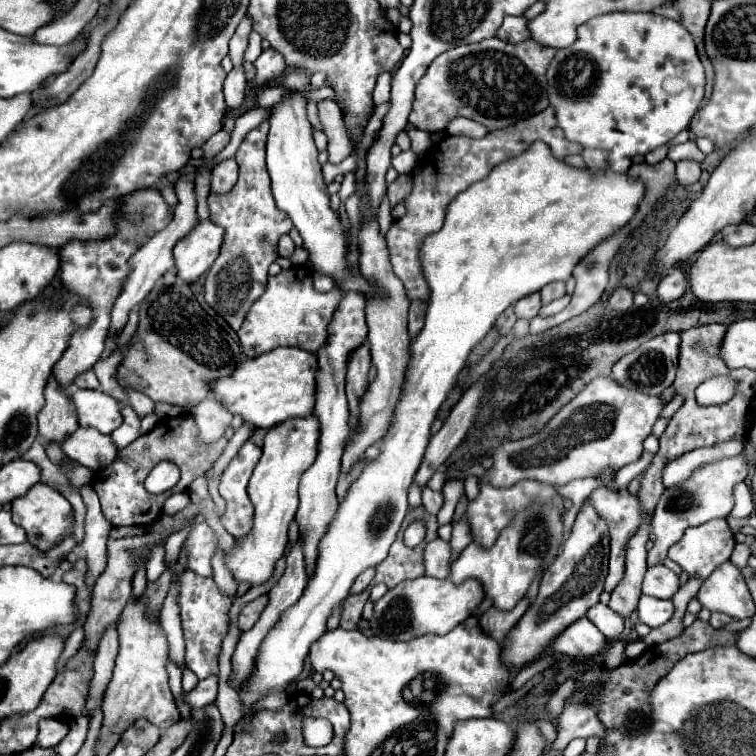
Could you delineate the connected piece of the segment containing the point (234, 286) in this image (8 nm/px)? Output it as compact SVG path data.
M263 122L251 130L237 150L239 180L227 194L209 196L211 222L225 228L225 238L221 252L205 278L205 300L207 304L223 316L233 330L239 330L251 304L261 296L267 282L267 268L275 262L277 240L287 234L293 224L287 214L283 214L271 196L269 174L265 168L265 142L267 142L269 122Z

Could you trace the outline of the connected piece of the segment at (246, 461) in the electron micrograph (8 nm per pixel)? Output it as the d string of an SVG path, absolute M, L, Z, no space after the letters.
M251 440L245 442L219 482L219 494L227 504L221 516L221 524L235 538L245 536L251 530L253 506L247 496L247 482L259 458L261 458L261 448L255 446Z

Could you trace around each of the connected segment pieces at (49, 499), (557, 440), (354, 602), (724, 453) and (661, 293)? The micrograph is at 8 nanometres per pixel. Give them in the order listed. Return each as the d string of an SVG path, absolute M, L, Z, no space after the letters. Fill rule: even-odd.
M35 484L25 496L13 500L11 504L13 504L11 508L13 522L27 532L27 542L31 542L31 546L35 546L41 552L49 550L51 546L57 546L71 532L73 526L71 504L67 502L67 498L63 498L57 490L53 490L47 484Z
M599 376L565 404L547 422L545 430L521 440L503 442L493 454L493 468L483 478L493 486L513 486L525 478L563 486L577 478L597 478L603 472L619 470L641 458L643 440L651 434L661 410L663 402L659 396L625 390L613 378Z
M371 586L367 590L363 590L361 594L353 594L349 596L345 602L343 602L343 608L341 608L341 620L339 620L339 626L345 628L345 630L355 630L357 628L357 620L361 618L363 614L363 606L369 598L369 592L371 592Z
M731 440L725 442L721 446L713 446L713 448L697 448L691 450L687 454L683 454L681 458L675 458L673 464L669 464L663 470L663 484L665 488L673 488L683 484L687 478L691 478L691 474L703 466L707 466L709 462L727 458L727 456L737 456L739 452L743 452L743 442Z
M673 268L667 272L667 276L661 278L659 286L657 286L657 298L661 302L671 302L671 300L677 300L685 294L687 290L687 278L683 274L683 270L679 268Z

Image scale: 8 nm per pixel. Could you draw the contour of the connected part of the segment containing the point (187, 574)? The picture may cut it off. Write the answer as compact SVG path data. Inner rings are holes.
M185 570L177 578L179 584L179 616L181 616L181 628L187 644L187 668L197 674L199 680L205 680L207 676L215 676L219 672L217 668L217 656L221 652L221 640L227 634L227 612L231 606L231 600L219 592L213 578L193 574L193 570Z

